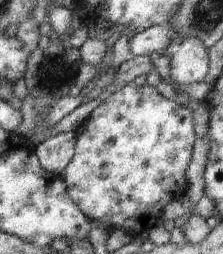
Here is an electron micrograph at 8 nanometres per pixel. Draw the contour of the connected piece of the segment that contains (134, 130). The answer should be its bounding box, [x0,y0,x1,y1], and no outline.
[64,83,196,238]

